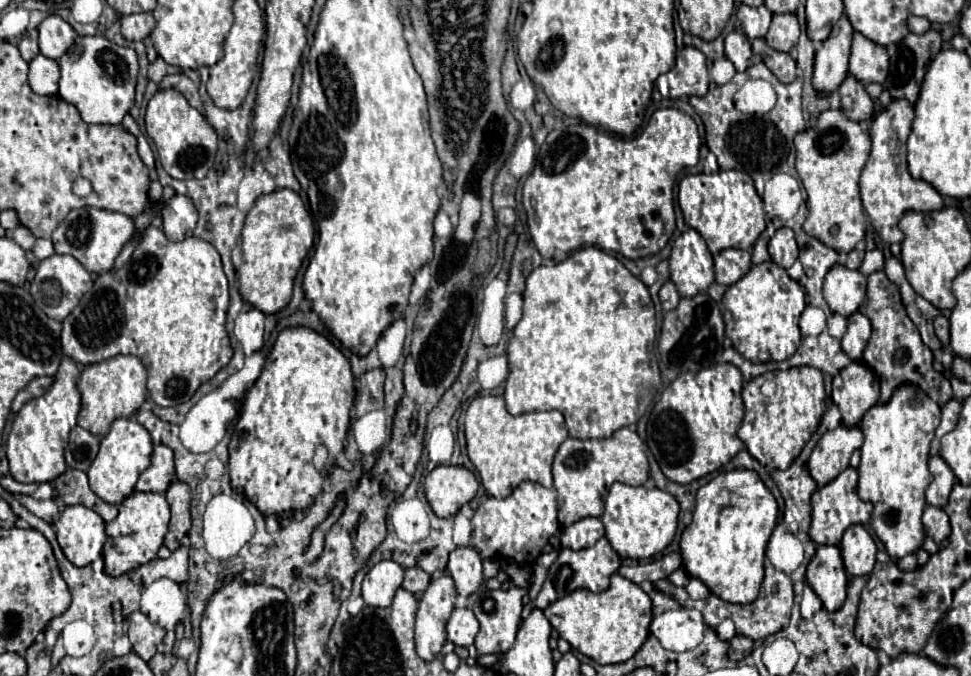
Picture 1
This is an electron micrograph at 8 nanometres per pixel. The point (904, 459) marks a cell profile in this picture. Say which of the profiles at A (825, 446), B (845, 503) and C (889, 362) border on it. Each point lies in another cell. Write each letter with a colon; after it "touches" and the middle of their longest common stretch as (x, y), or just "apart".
A: touches (862, 435)
B: touches (862, 499)
C: touches (917, 388)

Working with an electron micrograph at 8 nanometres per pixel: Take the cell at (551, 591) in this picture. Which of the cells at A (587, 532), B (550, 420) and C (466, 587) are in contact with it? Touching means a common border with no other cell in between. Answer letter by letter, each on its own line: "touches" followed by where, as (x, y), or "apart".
A: touches (584, 548)
B: apart
C: apart

